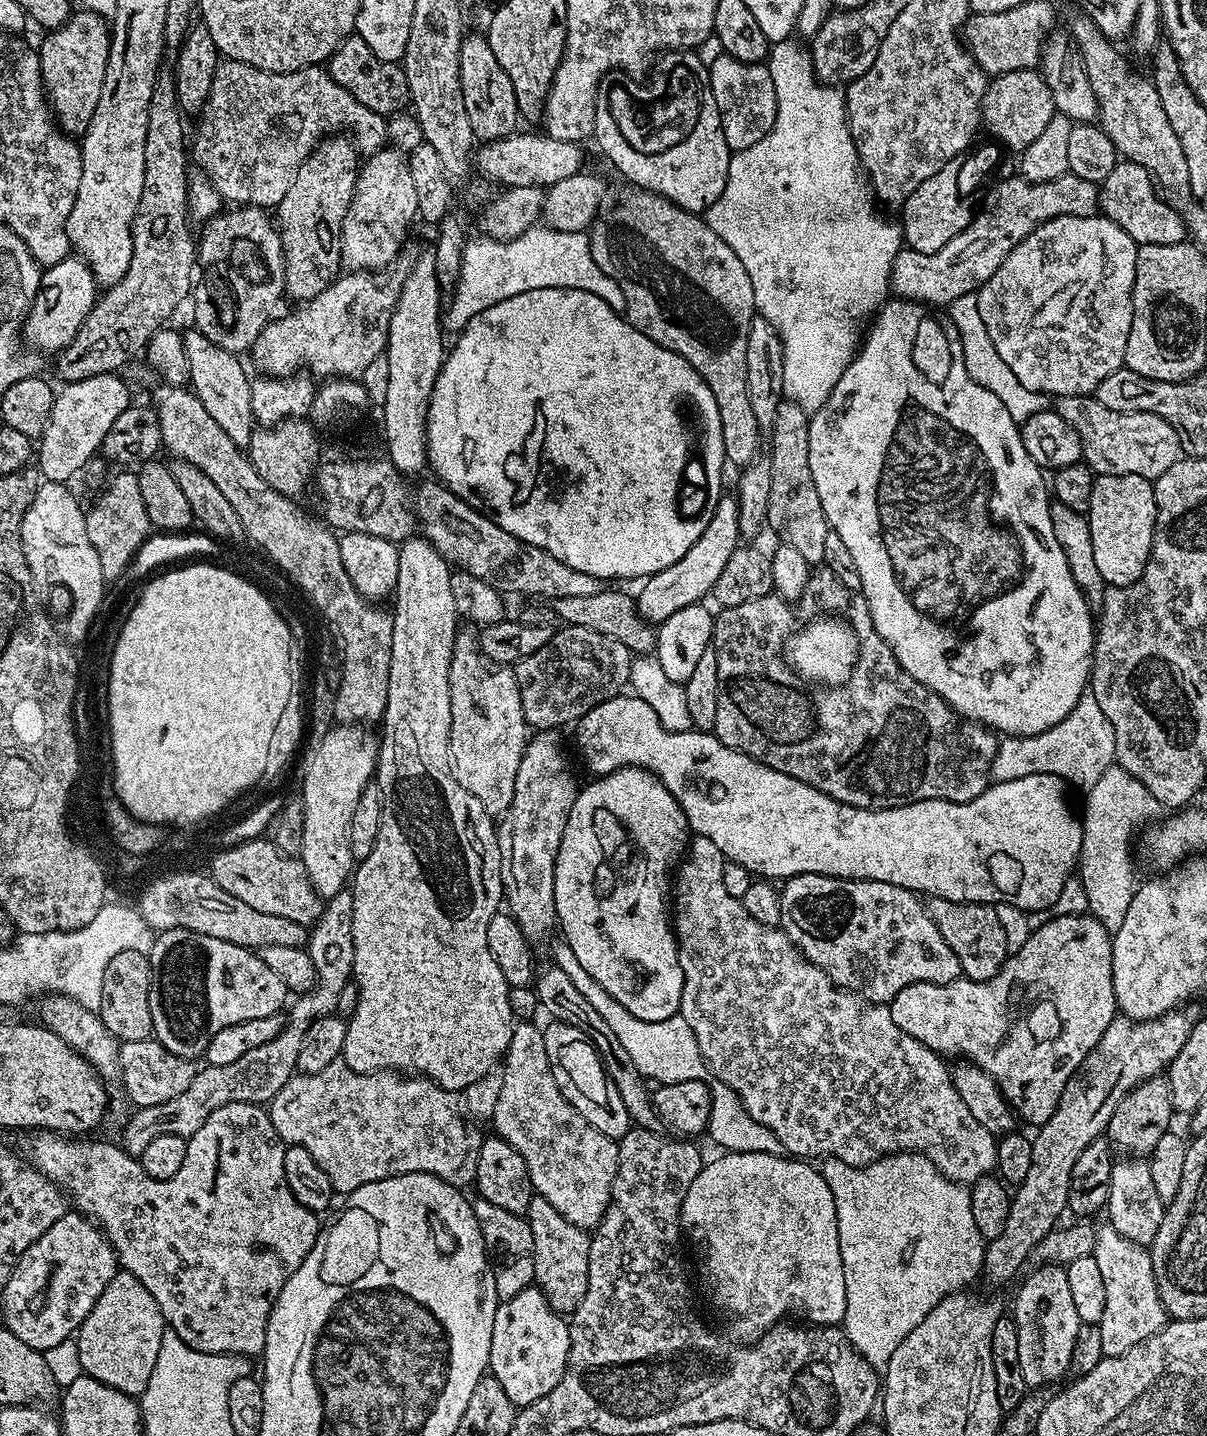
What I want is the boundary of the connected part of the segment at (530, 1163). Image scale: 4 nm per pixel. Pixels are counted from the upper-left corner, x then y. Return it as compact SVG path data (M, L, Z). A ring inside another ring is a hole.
M520 1022L513 1027L510 1046L507 1052L505 1052L502 1061L502 1071L504 1074L502 1094L498 1094L498 1106L494 1106L494 1114L492 1115L490 1124L491 1127L496 1127L493 1128L495 1135L499 1136L501 1140L510 1142L510 1146L514 1146L514 1150L518 1150L518 1154L522 1154L522 1162L526 1162L526 1170L530 1174L533 1193L542 1198L546 1198L546 1202L550 1202L550 1206L554 1206L554 1210L558 1210L558 1214L562 1214L562 1218L566 1218L568 1222L574 1222L574 1226L585 1230L595 1230L599 1228L600 1220L604 1217L604 1212L608 1208L608 1203L612 1201L612 1183L618 1174L620 1146L617 1141L612 1140L606 1134L602 1134L602 1130L594 1130L594 1126L590 1126L590 1122L586 1122L586 1118L582 1118L582 1114L578 1114L578 1110L574 1110L574 1106L570 1106L570 1102L566 1102L562 1090L558 1090L558 1082L554 1082L554 1074L550 1070L550 1058L546 1058L544 1028L536 1024L538 1023Z

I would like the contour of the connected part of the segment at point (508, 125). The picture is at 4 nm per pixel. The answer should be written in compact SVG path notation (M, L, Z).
M469 31L461 42L461 88L467 115L473 127L475 139L480 142L501 140L517 131L516 123L522 120L518 110L518 102L514 94L514 86L498 66L498 58L494 58L494 50L490 50L487 35Z

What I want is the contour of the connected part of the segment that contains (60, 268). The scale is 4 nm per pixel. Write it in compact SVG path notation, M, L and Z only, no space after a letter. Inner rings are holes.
M69 258L57 264L47 265L40 277L40 289L34 298L34 302L30 308L30 314L24 320L23 343L29 349L37 348L40 352L53 352L53 354L68 348L70 342L74 342L74 338L78 334L82 322L86 322L86 314L90 314L90 310L96 305L97 299L98 285L96 279L91 268L83 260Z

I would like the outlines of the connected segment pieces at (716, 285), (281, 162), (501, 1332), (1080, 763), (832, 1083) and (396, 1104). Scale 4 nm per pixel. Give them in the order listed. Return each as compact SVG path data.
M632 190L620 204L620 209L608 221L597 223L591 229L594 262L610 274L618 286L622 286L622 298L626 298L623 315L646 338L658 342L666 350L674 350L710 386L714 402L718 402L718 415L722 418L722 442L724 458L729 465L747 466L757 459L762 429L754 418L754 406L750 406L750 394L746 386L746 338L750 334L750 322L758 314L754 302L754 286L750 286L750 274L738 259L738 254L714 234L703 215L682 210L674 202L656 192Z
M221 59L216 66L203 116L198 160L204 167L201 168L203 175L211 180L220 196L232 206L275 209L282 198L286 198L286 190L290 190L290 182L294 182L294 174L302 166L304 159L321 140L333 134L350 134L356 151L365 157L381 152L390 144L390 124L386 117L370 110L370 106L362 106L362 102L358 102L358 98L354 98L354 94L350 94L346 86L340 86L324 66L293 72L267 72L246 62Z
M535 1286L522 1290L522 1294L514 1294L514 1298L497 1303L494 1314L494 1334L490 1338L488 1372L499 1382L502 1390L506 1390L506 1398L510 1398L512 1404L523 1406L530 1402L538 1402L538 1398L548 1396L550 1390L558 1386L570 1354L568 1326L569 1321L548 1305L544 1293Z
M1086 692L1070 712L1050 730L1038 736L1005 737L999 741L991 764L991 779L995 783L1014 781L1033 774L1054 774L1064 779L1071 787L1078 787L1082 792L1092 789L1095 782L1102 778L1115 763L1116 739L1110 720L1103 713L1098 700Z
M696 834L691 837L686 849L686 855L674 876L674 931L676 933L676 949L678 962L684 971L684 985L682 986L682 1002L679 1015L690 1022L690 1030L694 1030L694 1038L698 1042L698 1050L702 1054L708 1071L722 1084L729 1084L740 1095L745 1110L762 1126L768 1129L783 1142L785 1149L796 1158L831 1158L841 1160L850 1166L872 1164L884 1156L891 1156L894 1152L920 1152L930 1162L934 1162L936 1169L946 1178L956 1180L960 1184L971 1185L981 1176L991 1173L996 1163L996 1140L990 1138L986 1126L979 1124L966 1110L966 1102L958 1098L958 1090L952 1085L952 1074L949 1065L942 1059L941 1053L930 1050L918 1038L910 1038L906 1030L898 1030L894 1023L892 1009L887 1004L875 1004L862 998L857 992L850 992L846 988L838 988L826 973L818 970L814 962L806 959L790 942L790 938L783 928L777 926L762 926L762 922L754 922L748 911L744 909L741 900L734 898L734 894L726 891L722 883L722 870L725 866L722 850L710 842L710 838Z
M338 1059L313 1076L292 1076L270 1101L267 1114L285 1145L297 1144L310 1150L314 1162L326 1170L336 1194L347 1194L358 1190L358 1186L366 1186L366 1182L411 1172L434 1174L461 1190L476 1183L482 1133L464 1125L466 1116L457 1093L438 1086L427 1076L404 1075L395 1070L355 1072Z

